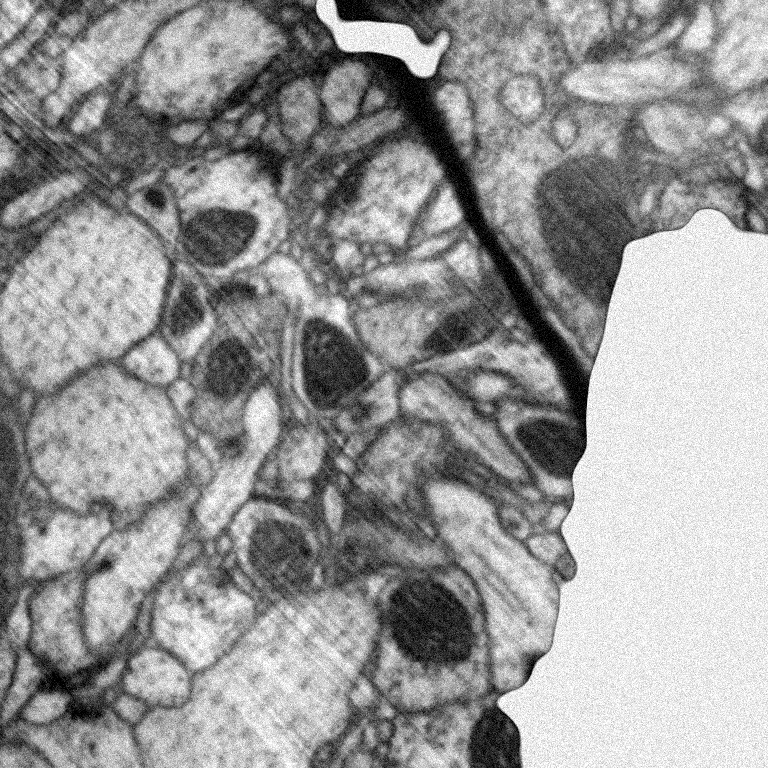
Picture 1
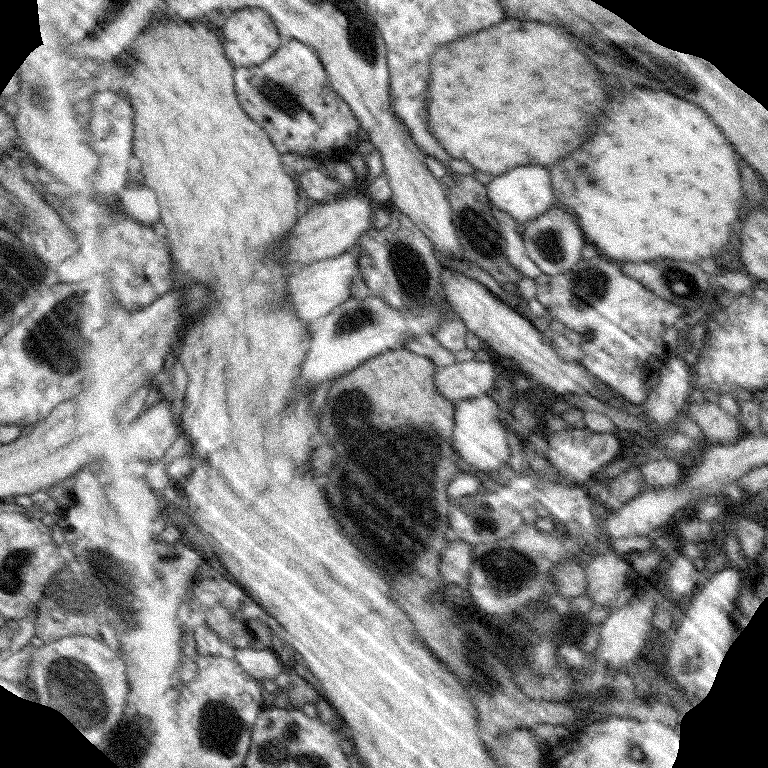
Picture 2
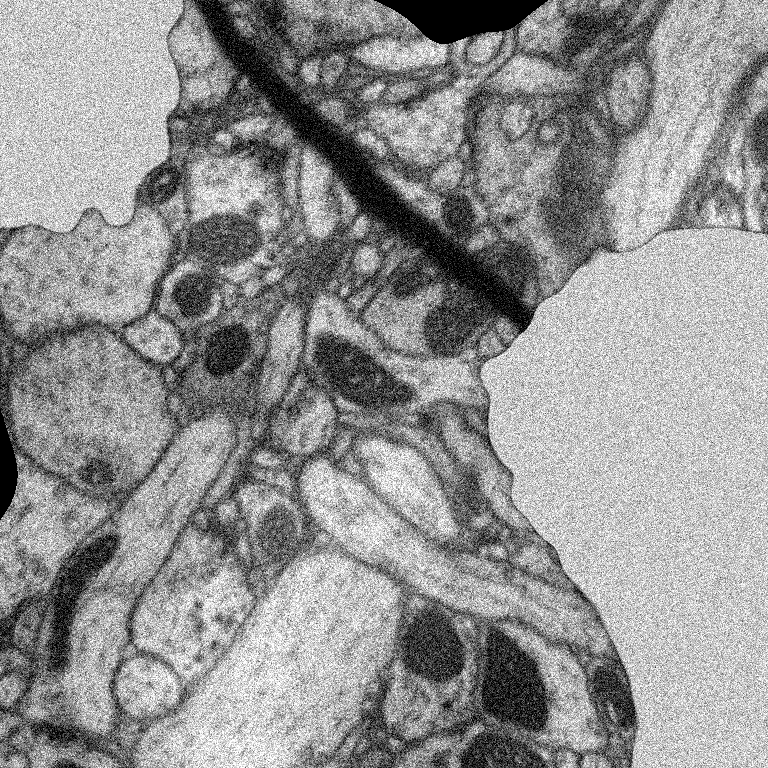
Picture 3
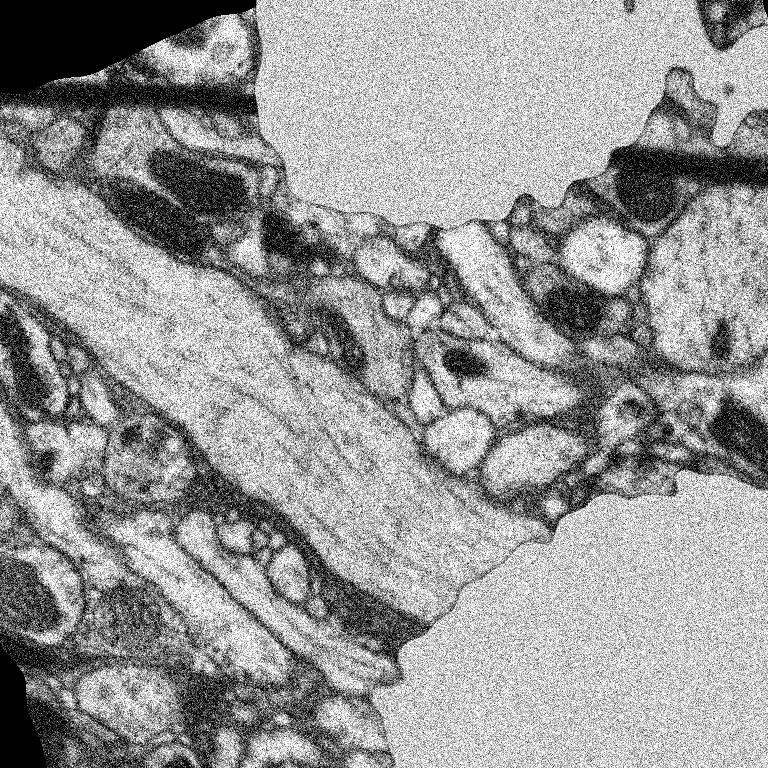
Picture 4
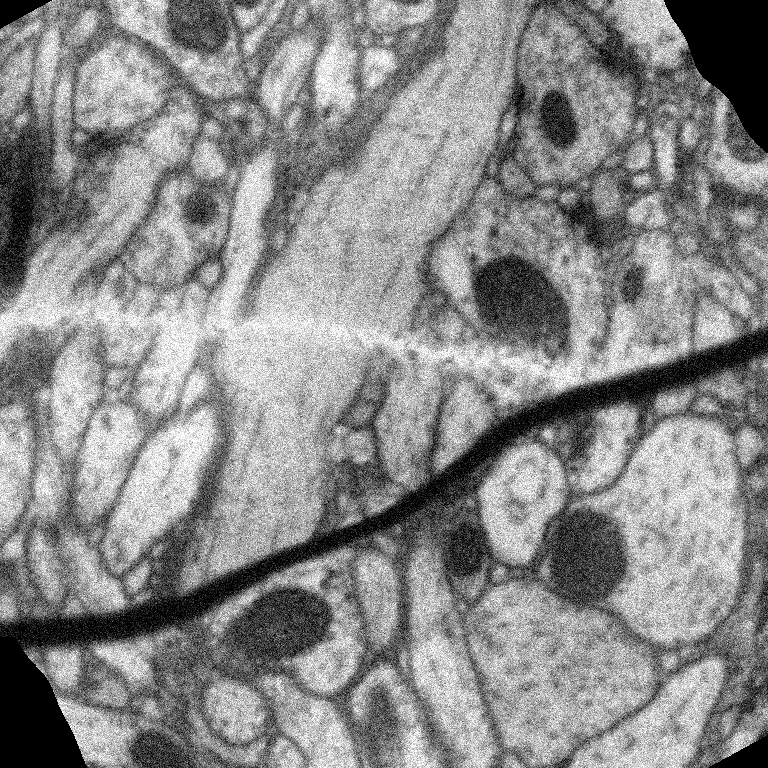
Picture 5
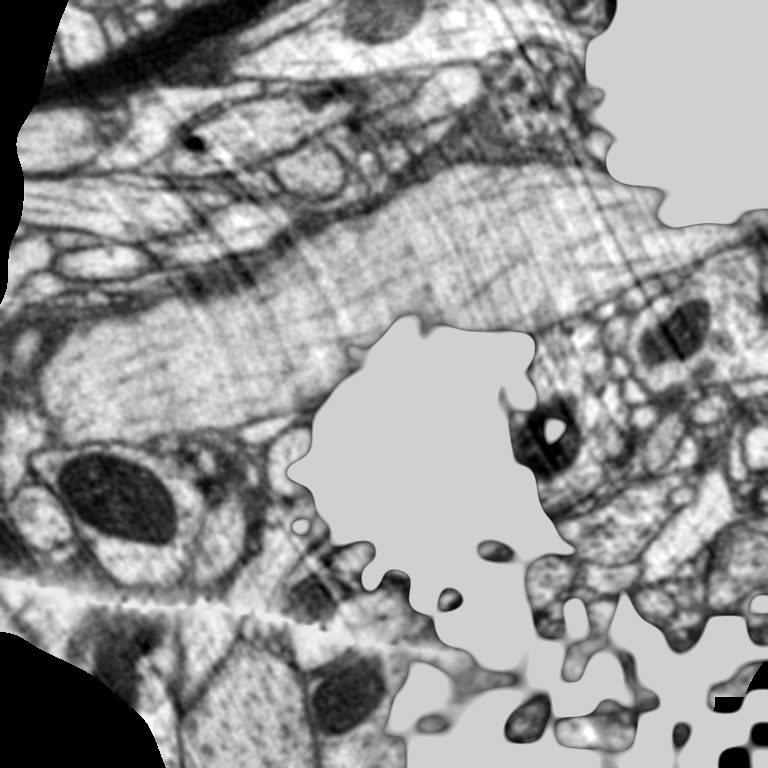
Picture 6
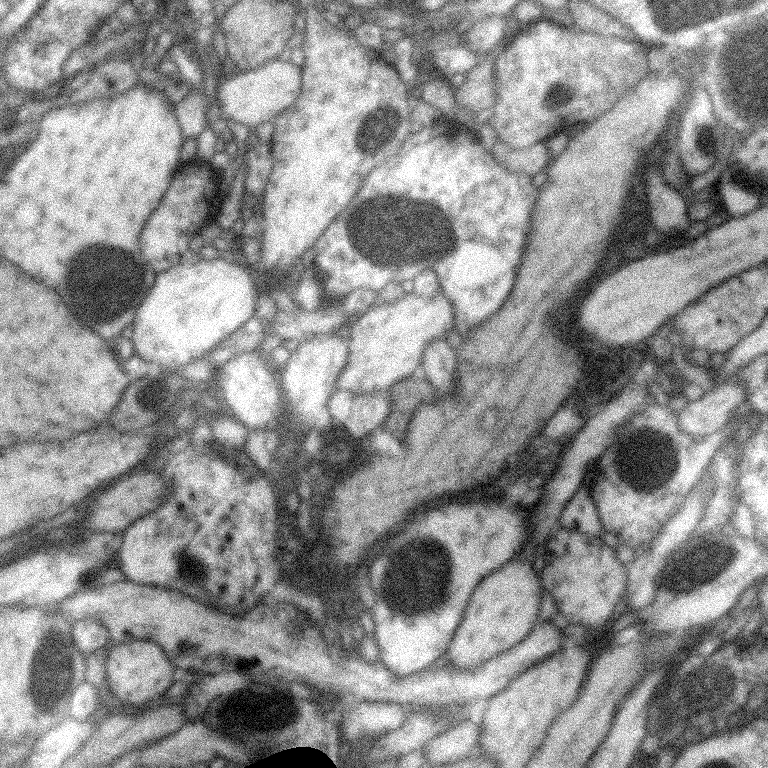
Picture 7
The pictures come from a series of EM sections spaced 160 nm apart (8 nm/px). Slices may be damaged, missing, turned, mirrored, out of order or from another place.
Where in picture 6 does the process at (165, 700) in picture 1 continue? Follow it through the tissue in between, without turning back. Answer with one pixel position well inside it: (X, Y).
(42, 518)

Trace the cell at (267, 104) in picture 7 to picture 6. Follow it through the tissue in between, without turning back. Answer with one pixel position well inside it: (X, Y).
(692, 529)

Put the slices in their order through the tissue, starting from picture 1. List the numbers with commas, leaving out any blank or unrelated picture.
1, 3, 2, 4, 6, 5, 7

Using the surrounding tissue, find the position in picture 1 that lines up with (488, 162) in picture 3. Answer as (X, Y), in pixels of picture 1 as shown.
(497, 154)

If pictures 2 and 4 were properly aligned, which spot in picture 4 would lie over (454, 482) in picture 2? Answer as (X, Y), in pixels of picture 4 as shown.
(317, 258)

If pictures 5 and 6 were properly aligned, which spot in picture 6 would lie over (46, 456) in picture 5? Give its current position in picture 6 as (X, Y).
(129, 163)

